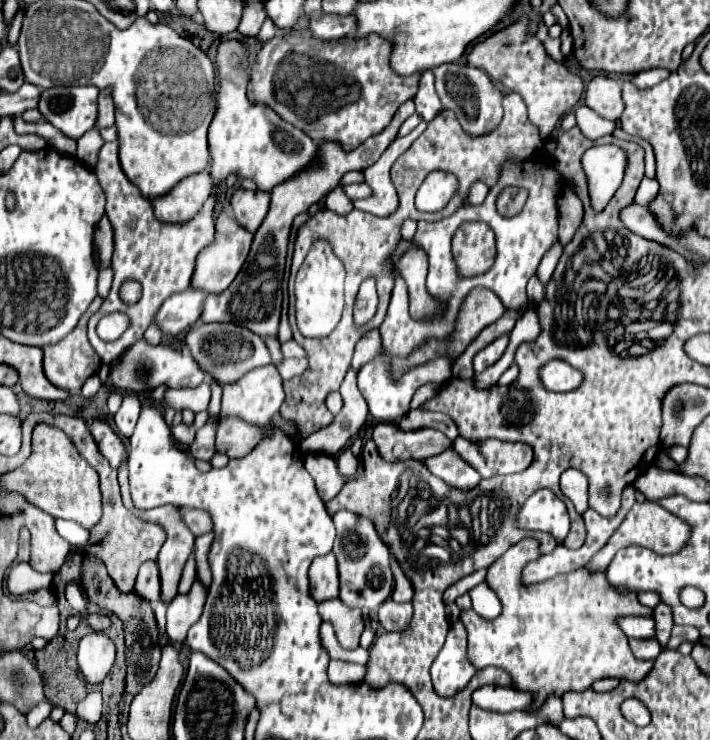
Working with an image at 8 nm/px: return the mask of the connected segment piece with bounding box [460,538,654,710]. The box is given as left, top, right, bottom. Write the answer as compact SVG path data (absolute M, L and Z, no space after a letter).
M526 538L526 540L518 542L518 544L514 544L502 558L498 558L498 560L488 568L488 584L490 584L490 588L498 594L498 598L500 598L500 602L502 602L502 614L500 614L496 620L484 620L484 618L478 616L474 610L464 610L464 612L460 612L460 620L464 622L464 626L466 626L466 630L468 630L468 660L472 662L472 666L484 668L484 666L490 666L490 664L492 664L492 666L498 666L498 668L506 670L506 672L512 676L512 688L514 688L514 690L534 694L534 702L530 704L530 710L538 710L538 708L546 702L546 698L548 698L550 694L562 698L562 694L564 694L566 690L586 690L586 688L590 688L596 680L606 678L606 676L614 676L614 678L620 678L620 680L634 680L634 682L636 682L636 680L642 680L642 678L652 670L652 664L654 664L654 662L652 662L652 660L636 660L636 658L634 658L634 654L632 654L632 650L630 650L630 646L628 646L628 638L626 638L626 636L622 634L622 630L618 628L616 620L618 620L620 616L652 616L652 608L642 606L642 604L638 602L636 594L616 594L616 592L612 590L612 586L608 584L604 572L588 574L586 570L574 570L574 572L570 572L570 574L558 574L552 582L540 582L540 584L534 584L534 586L522 586L522 584L520 584L522 568L524 568L530 560L536 560L538 556L540 556L540 552L538 552L538 542Z

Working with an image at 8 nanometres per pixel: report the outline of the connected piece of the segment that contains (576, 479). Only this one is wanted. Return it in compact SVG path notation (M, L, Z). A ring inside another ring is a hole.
M568 468L560 478L562 494L572 500L572 504L578 514L584 514L588 510L588 479L580 470Z

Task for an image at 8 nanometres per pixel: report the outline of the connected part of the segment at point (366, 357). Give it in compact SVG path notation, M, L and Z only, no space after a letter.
M370 330L362 336L362 340L356 344L356 352L354 352L354 360L352 360L352 368L358 374L358 370L366 364L372 362L374 358L378 358L382 348L382 340L380 340L380 332L378 330Z

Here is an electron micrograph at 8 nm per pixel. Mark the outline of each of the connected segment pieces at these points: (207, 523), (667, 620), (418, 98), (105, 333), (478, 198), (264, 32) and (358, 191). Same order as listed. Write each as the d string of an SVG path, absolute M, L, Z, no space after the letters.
M186 510L184 512L184 520L186 520L186 526L190 528L190 532L194 536L202 536L202 534L206 534L206 532L212 530L212 520L210 520L210 514L208 512Z
M661 602L654 609L653 616L656 620L656 638L662 646L666 646L668 638L670 638L670 628L673 628L671 609Z
M426 70L422 74L422 78L420 78L420 90L414 96L414 102L416 102L416 112L422 114L422 118L426 122L430 122L442 110L440 98L438 98L436 88L434 88L434 74L432 74L432 70Z
M108 314L98 322L98 336L102 340L116 340L122 336L122 332L128 328L126 314Z
M476 182L476 184L472 186L472 190L470 190L468 202L470 202L470 204L482 204L484 198L486 198L486 194L488 194L488 186L482 184L482 182Z
M266 18L264 26L260 28L260 32L258 32L258 36L256 36L256 42L258 42L258 44L264 44L264 42L270 40L274 34L276 34L276 26L272 26L272 20Z
M348 184L344 186L344 192L350 200L358 200L358 198L366 198L370 194L370 188L366 184Z

